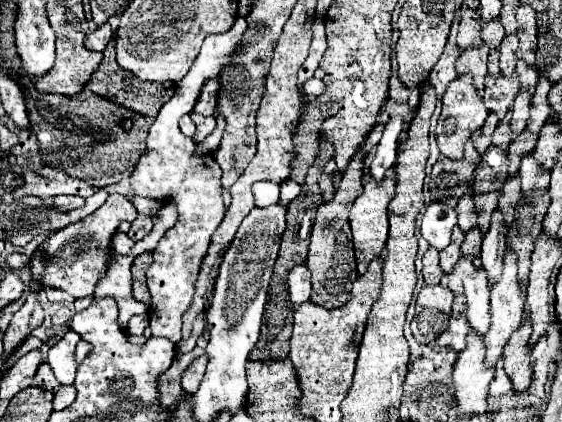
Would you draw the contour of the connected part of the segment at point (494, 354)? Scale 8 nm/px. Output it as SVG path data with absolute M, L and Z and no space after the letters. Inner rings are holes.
M508 249L504 255L502 275L492 285L492 295L490 295L492 325L484 335L484 343L488 349L486 353L488 367L494 367L498 363L510 335L520 327L524 315L524 301L526 299L516 273L516 253Z

